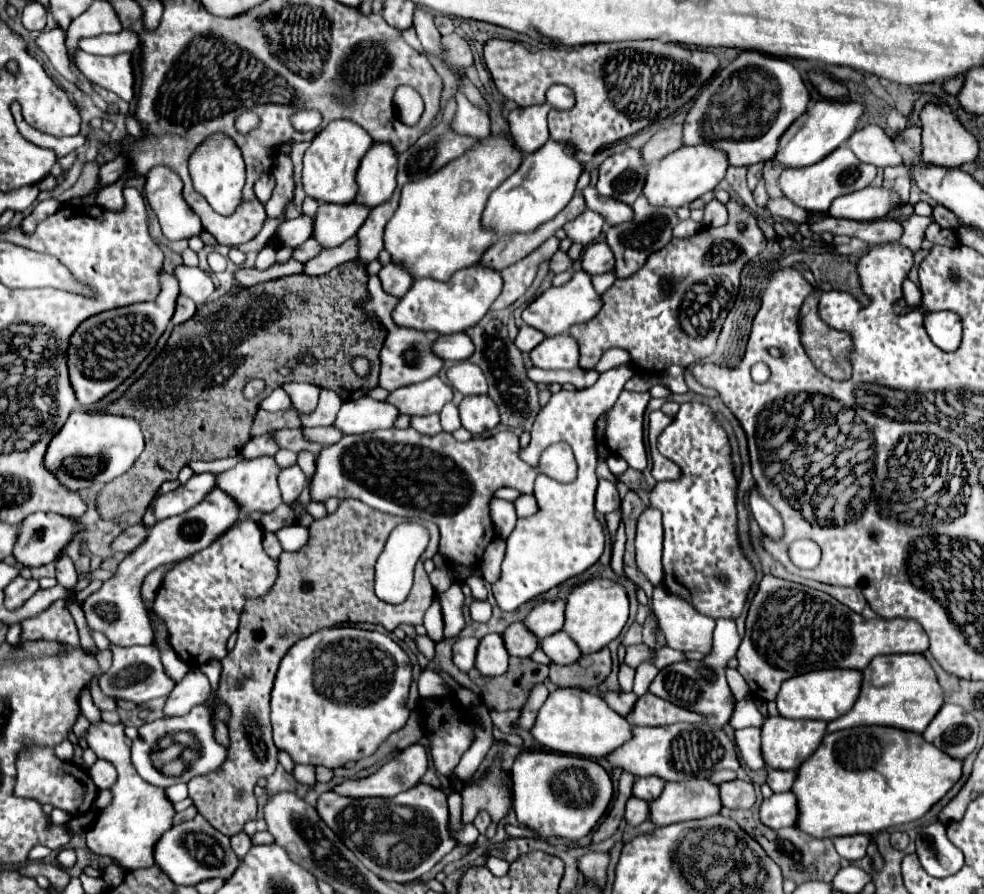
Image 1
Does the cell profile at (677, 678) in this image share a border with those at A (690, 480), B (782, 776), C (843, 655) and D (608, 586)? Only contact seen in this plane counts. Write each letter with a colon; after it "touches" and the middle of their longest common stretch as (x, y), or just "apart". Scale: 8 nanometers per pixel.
A: touches (725, 618)
B: apart
C: touches (738, 647)
D: apart

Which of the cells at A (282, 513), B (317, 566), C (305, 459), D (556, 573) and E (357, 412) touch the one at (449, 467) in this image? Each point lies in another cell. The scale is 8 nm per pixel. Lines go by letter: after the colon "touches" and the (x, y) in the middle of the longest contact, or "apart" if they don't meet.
A: apart
B: touches (373, 507)
C: touches (314, 470)
D: touches (523, 460)
E: touches (369, 431)

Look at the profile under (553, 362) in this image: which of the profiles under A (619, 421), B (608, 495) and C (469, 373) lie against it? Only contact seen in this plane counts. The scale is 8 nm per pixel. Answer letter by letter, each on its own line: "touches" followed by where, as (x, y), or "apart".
A: apart
B: apart
C: apart

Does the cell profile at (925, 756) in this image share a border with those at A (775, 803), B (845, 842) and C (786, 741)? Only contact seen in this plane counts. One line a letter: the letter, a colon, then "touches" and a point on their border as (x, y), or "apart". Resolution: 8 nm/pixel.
A: touches (797, 805)
B: touches (851, 834)
C: touches (812, 753)

